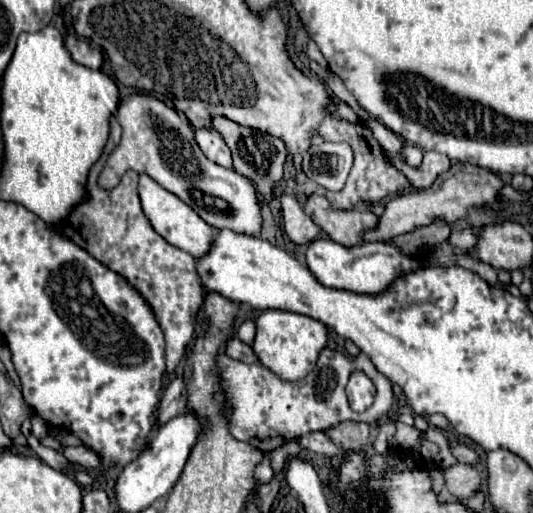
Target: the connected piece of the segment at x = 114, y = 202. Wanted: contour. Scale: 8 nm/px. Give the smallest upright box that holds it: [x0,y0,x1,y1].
[55,116,203,376]

